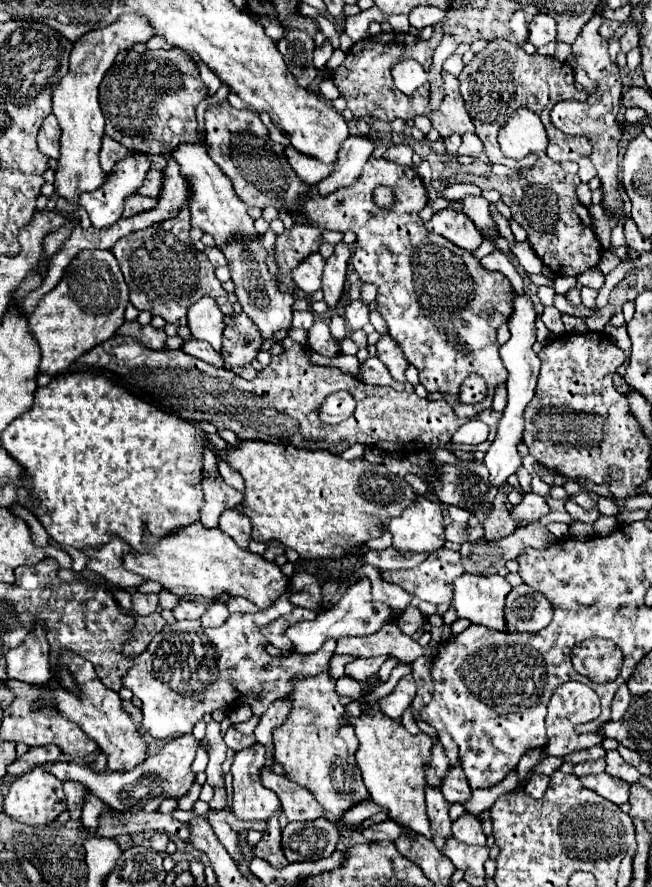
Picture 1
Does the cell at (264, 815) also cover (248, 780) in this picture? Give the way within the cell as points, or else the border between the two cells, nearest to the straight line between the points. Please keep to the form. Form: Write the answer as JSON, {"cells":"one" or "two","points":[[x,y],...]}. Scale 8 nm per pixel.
{"cells":"one","points":[[260,813]]}

